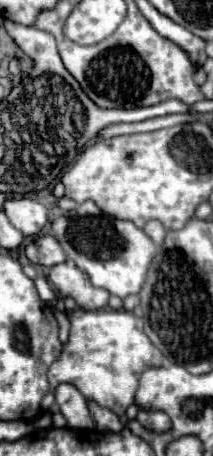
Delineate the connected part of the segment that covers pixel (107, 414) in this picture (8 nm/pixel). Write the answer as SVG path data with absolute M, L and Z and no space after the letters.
M93 400L87 402L87 406L89 406L91 416L95 418L97 430L101 430L101 432L121 432L121 430L123 430L123 424L121 424L121 420L119 420L117 414L113 414L113 412L107 410L107 408L101 408L101 406L95 404Z

